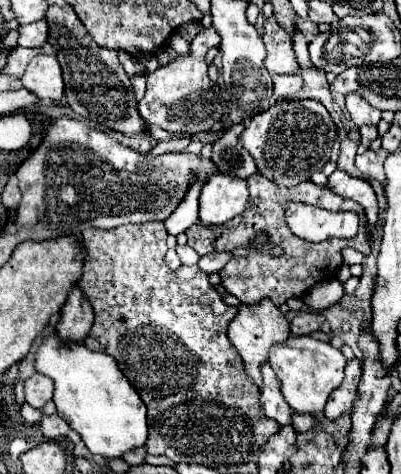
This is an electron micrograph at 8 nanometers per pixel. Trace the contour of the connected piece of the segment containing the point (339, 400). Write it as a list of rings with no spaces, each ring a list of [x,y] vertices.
[[[358,358],[348,360],[346,370],[344,370],[344,380],[342,380],[342,384],[330,394],[330,398],[328,398],[328,402],[326,402],[326,408],[324,408],[324,414],[326,414],[330,420],[336,420],[342,412],[352,410],[352,402],[354,402],[356,396],[358,396],[360,376],[362,376],[360,360],[358,360]]]

